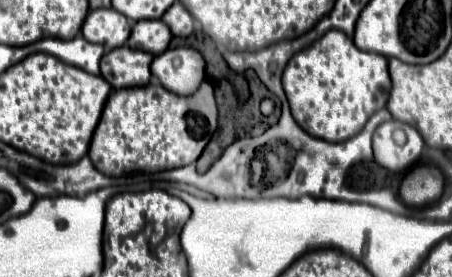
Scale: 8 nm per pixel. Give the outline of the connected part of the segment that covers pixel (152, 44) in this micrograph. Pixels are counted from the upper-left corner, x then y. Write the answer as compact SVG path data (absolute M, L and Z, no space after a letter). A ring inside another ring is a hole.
M139 20L133 24L131 36L129 36L129 48L145 50L153 56L163 54L169 46L171 30L165 26L163 20Z

